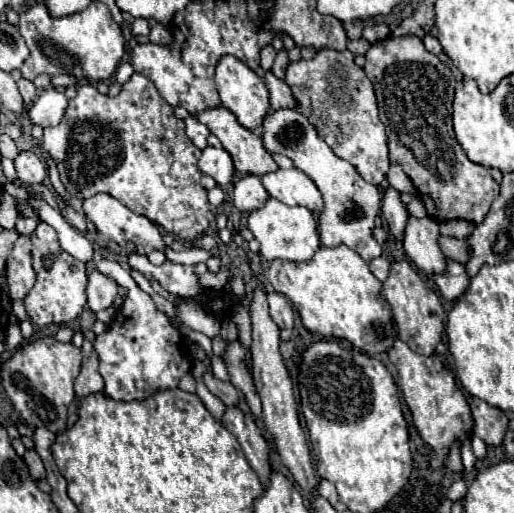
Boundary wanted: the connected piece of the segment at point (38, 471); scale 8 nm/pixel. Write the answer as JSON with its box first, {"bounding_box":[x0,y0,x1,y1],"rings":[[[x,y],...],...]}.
{"bounding_box":[25,450,45,480],"rings":[[[27,450],[25,452],[25,462],[27,462],[29,472],[31,472],[31,476],[35,480],[45,478],[45,466],[43,466],[43,462],[41,462],[41,458],[39,458],[39,454],[35,450]]]}

